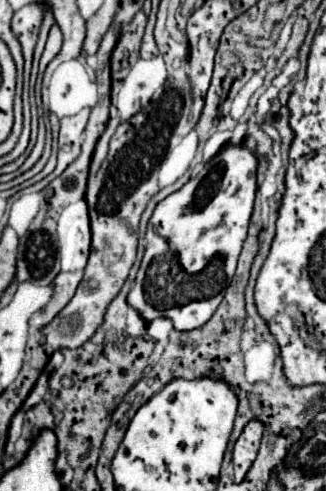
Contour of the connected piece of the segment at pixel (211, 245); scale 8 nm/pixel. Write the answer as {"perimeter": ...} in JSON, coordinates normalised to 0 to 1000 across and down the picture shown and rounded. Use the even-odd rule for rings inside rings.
{"perimeter":[[[748,291],[693,295],[669,316],[656,316],[620,348],[589,360],[558,385],[491,409],[454,450],[448,466],[448,511],[417,560],[417,576],[393,601],[393,617],[429,633],[448,654],[479,646],[515,646],[534,654],[534,670],[589,674],[620,666],[675,621],[693,585],[706,580],[742,495],[761,475],[761,454],[773,438],[779,397],[785,397],[785,344],[791,320]]]}

